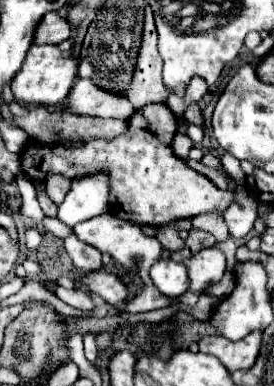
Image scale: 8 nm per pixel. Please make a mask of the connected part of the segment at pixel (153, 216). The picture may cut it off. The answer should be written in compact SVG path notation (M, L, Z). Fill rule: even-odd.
M149 104L141 110L135 110L127 120L127 132L113 140L87 140L87 142L53 142L43 144L33 138L27 140L21 152L21 170L25 178L33 182L45 182L49 174L61 174L69 180L93 176L93 172L107 172L109 176L109 214L117 214L121 220L149 224L149 226L167 226L169 222L193 218L203 212L225 212L229 202L233 202L233 192L219 190L209 178L189 168L181 158L177 158L171 150L173 136L177 132L179 120L167 108L167 104Z

